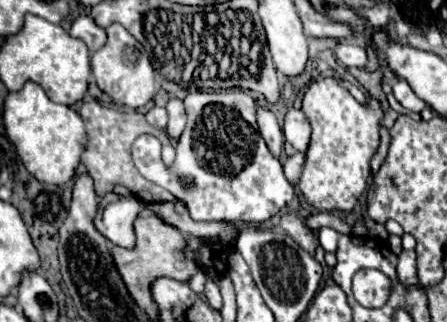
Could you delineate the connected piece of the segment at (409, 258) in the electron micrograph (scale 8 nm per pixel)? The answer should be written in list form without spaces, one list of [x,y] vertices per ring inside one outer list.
[[[402,250],[398,255],[396,267],[397,277],[402,285],[421,287],[417,277],[417,263],[415,250]]]

